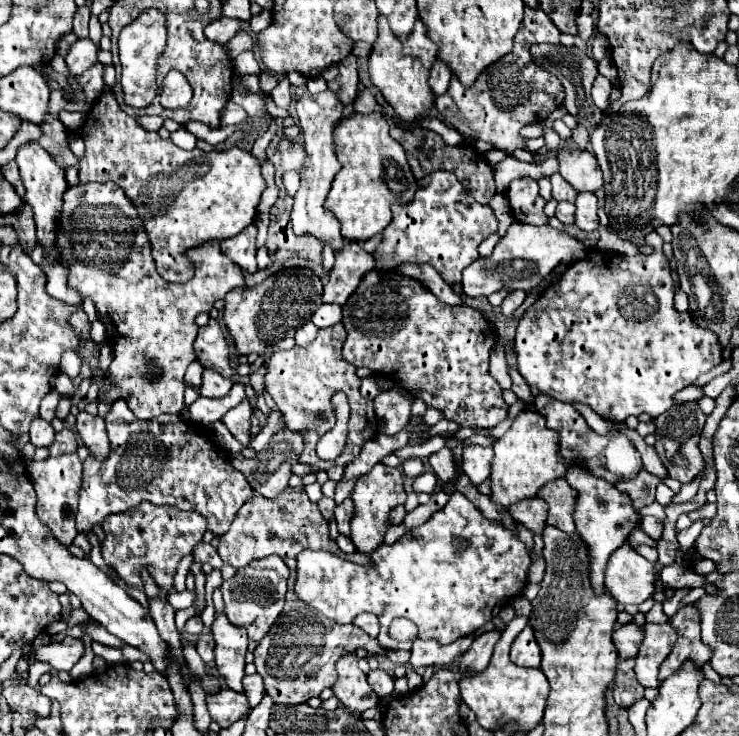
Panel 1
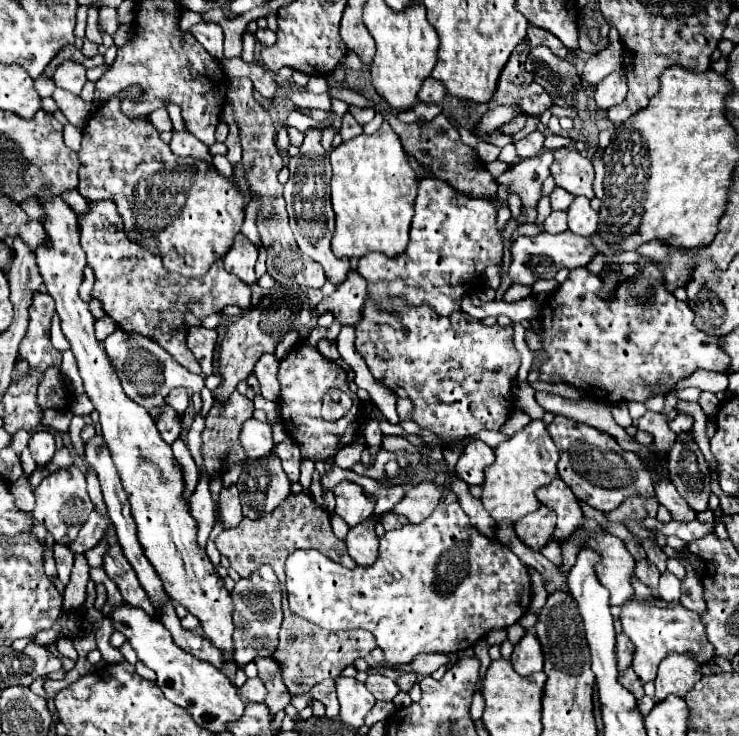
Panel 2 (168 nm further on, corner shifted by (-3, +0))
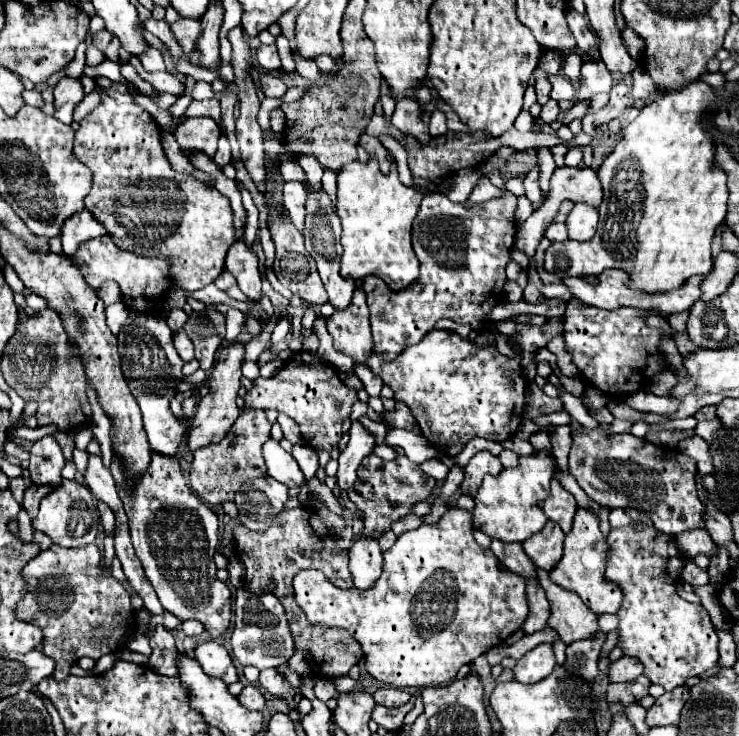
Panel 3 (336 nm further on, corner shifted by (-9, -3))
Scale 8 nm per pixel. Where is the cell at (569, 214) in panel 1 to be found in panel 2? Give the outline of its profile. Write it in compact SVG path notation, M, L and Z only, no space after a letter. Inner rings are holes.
M553 211L545 219L545 231L547 233L563 233L567 229L567 213L565 211Z

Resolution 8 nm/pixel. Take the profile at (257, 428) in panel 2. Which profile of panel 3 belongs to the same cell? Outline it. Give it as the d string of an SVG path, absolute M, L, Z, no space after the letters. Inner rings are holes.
M269 438L263 444L263 458L267 464L267 474L273 476L277 482L281 482L289 488L301 486L305 482L303 472L299 470L299 464L293 458L293 454L285 452L277 440Z

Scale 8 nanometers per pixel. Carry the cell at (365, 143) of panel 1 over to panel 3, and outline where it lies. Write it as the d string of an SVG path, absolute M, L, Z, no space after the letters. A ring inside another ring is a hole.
M369 154L369 160L361 164L359 160L353 160L351 164L343 166L337 174L337 214L341 218L341 244L343 244L343 256L341 256L341 274L351 278L365 278L369 274L381 276L393 290L401 290L415 282L419 278L419 262L411 248L411 222L419 210L421 204L421 192L417 188L405 186L399 180L397 164L393 162L391 172L383 174L379 170L379 160L375 154Z

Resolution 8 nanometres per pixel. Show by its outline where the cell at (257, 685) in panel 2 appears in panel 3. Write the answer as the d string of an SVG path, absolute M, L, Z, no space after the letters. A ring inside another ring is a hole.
M247 684L243 688L243 692L239 694L239 702L243 702L243 706L247 706L249 710L265 710L265 694L261 692L259 686L253 686L253 684Z

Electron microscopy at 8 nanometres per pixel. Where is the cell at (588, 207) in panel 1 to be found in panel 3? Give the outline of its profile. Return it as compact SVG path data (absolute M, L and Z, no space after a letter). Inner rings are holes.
M575 204L569 218L567 218L567 230L571 240L591 240L597 232L599 224L599 212L593 206L587 204Z

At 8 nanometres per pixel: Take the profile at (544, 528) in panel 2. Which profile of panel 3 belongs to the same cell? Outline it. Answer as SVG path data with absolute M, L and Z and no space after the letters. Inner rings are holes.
M547 520L543 530L523 542L523 550L535 566L551 570L551 566L555 566L555 562L559 562L563 554L563 538L563 530L555 522Z

